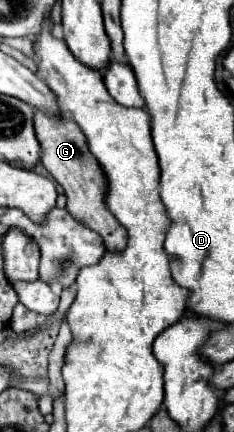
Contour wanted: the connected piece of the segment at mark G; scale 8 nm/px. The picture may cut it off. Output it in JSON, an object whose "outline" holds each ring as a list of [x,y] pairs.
{"outline":[[[35,110],[35,132],[43,148],[41,162],[47,168],[47,172],[63,186],[67,196],[67,210],[71,212],[71,216],[75,216],[79,224],[97,232],[105,242],[105,250],[123,250],[127,238],[125,228],[115,220],[115,216],[105,204],[107,176],[103,168],[99,168],[99,162],[91,156],[81,128],[71,118],[49,118],[43,112]]]}

